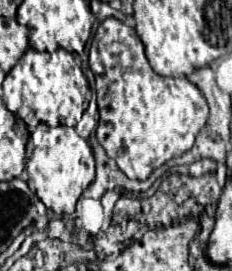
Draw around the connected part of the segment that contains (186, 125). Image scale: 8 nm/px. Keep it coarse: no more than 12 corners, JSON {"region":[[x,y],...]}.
{"region":[[132,27],[90,45],[96,139],[144,181],[192,149],[208,103],[154,73]]}

